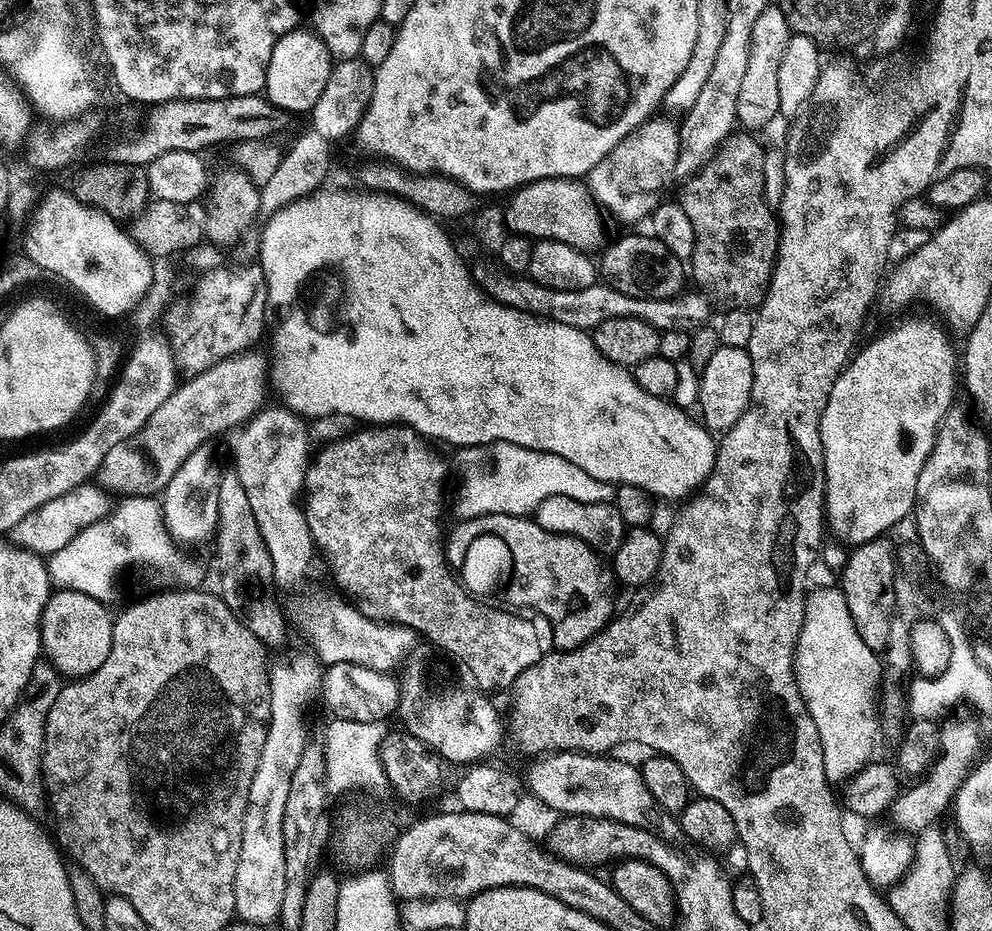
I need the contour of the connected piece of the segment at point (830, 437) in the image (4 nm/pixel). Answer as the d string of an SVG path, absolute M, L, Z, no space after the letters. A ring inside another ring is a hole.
M910 320L884 333L849 359L830 390L820 423L824 447L824 511L827 527L831 535L833 532L840 539L837 541L841 545L879 540L899 520L913 515L918 474L922 474L922 466L930 458L944 412L954 402L952 383L958 380L957 369L956 372L952 369L945 329L940 328L922 320Z

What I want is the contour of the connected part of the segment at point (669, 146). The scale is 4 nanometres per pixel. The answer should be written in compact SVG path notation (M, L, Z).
M656 119L645 120L630 135L622 138L622 142L618 142L618 146L614 146L614 150L610 150L610 154L606 154L602 162L598 162L598 166L591 168L586 177L586 183L591 188L592 196L595 197L597 203L609 213L612 211L624 224L632 224L635 220L642 219L643 216L644 219L651 217L657 204L661 203L660 191L667 186L668 179L673 179L676 170L680 149L680 129L677 121Z

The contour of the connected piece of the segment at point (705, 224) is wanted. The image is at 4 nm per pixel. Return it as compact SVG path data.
M744 130L733 131L731 136L727 136L720 144L720 147L712 153L712 157L707 160L701 168L696 171L693 176L687 177L683 181L684 184L680 188L680 196L678 196L678 203L682 206L682 210L686 210L686 218L690 218L690 226L694 226L694 254L690 261L690 280L692 280L697 289L703 295L707 296L709 301L716 300L725 309L729 308L746 308L749 310L759 309L764 301L764 296L768 292L768 286L772 278L772 270L775 266L776 251L779 246L780 229L778 227L777 217L774 215L774 208L768 205L768 200L764 197L764 148L755 140L755 135L749 134Z

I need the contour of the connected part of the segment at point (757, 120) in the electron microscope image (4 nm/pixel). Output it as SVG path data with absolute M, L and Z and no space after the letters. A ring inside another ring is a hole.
M779 6L767 8L758 14L758 22L754 22L754 30L750 34L750 60L746 62L742 84L738 86L736 118L741 129L764 128L775 116L781 115L778 102L778 62L786 50L789 35L788 23Z

